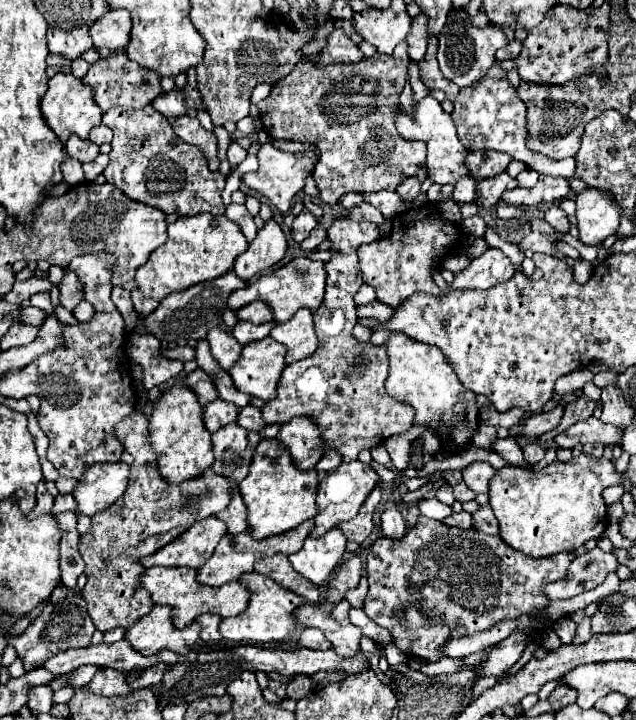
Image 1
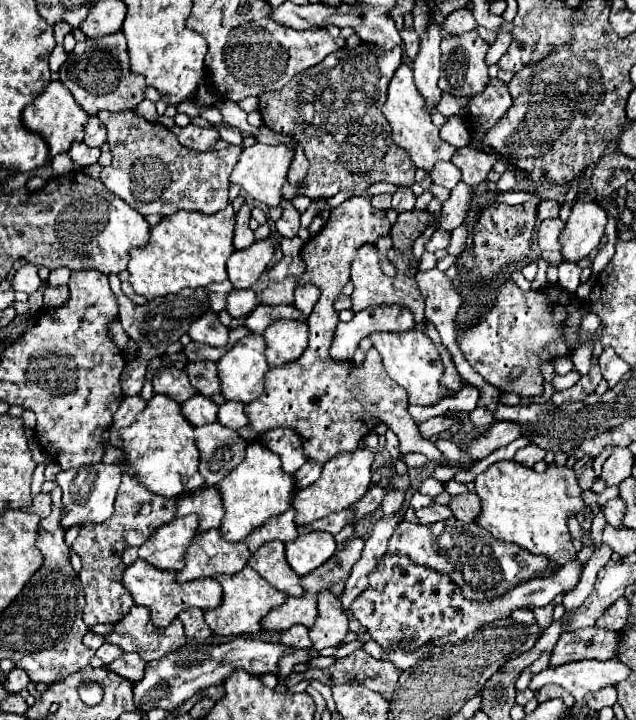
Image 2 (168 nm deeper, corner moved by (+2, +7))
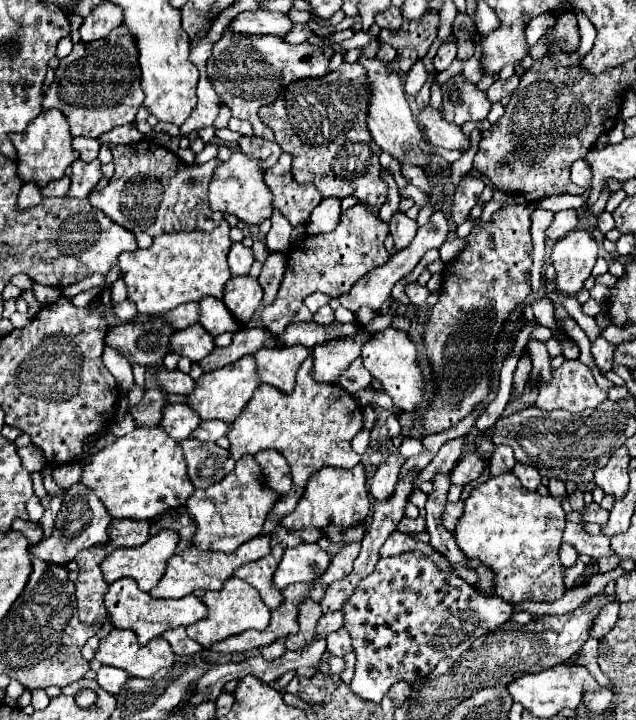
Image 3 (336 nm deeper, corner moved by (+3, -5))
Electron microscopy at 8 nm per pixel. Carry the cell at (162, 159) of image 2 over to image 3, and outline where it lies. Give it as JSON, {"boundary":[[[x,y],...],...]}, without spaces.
{"boundary":[[[140,140],[136,144],[110,144],[108,148],[112,152],[116,172],[108,186],[94,190],[88,200],[116,224],[122,224],[134,234],[146,232],[150,236],[158,236],[164,232],[190,230],[210,232],[224,220],[224,214],[214,212],[208,204],[208,186],[222,160],[214,158],[206,164],[184,164],[184,168],[178,168],[180,158],[154,140]]]}

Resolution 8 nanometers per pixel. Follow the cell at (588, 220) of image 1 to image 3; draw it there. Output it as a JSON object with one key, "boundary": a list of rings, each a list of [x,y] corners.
{"boundary":[[[572,230],[562,240],[558,240],[554,244],[550,260],[552,260],[554,268],[556,268],[556,286],[558,286],[558,290],[562,294],[576,296],[576,292],[584,286],[584,280],[592,274],[598,252],[600,252],[600,244],[596,242],[596,238],[588,230]]]}

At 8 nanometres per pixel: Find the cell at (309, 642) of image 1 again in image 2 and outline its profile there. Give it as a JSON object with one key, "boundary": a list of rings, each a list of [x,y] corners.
{"boundary":[[[299,624],[291,626],[289,630],[281,632],[279,644],[287,644],[287,648],[295,648],[295,650],[301,650],[301,648],[311,648],[311,640],[309,640],[309,628],[299,626]]]}

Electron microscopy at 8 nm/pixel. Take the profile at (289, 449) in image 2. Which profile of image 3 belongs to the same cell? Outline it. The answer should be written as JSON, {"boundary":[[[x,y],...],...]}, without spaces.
{"boundary":[[[262,450],[254,458],[258,460],[266,482],[270,482],[270,486],[284,496],[292,488],[292,476],[286,458],[278,450]]]}

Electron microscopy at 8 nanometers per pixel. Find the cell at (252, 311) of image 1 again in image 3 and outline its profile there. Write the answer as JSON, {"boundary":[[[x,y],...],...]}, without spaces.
{"boundary":[[[206,298],[206,300],[200,300],[200,304],[202,304],[200,324],[208,332],[214,332],[214,336],[222,332],[238,332],[242,328],[242,324],[238,324],[238,320],[232,316],[232,312],[226,308],[222,300]]]}

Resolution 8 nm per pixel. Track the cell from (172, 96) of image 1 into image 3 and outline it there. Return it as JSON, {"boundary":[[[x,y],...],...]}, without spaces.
{"boundary":[[[128,124],[128,126],[120,126],[120,128],[114,128],[110,130],[104,138],[100,138],[100,144],[106,144],[106,142],[112,142],[112,144],[130,144],[130,142],[140,142],[144,138],[144,134],[136,128],[136,124]]]}

